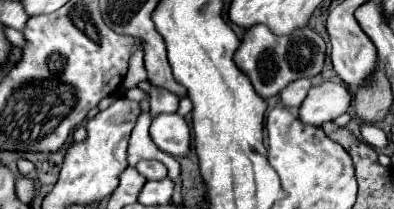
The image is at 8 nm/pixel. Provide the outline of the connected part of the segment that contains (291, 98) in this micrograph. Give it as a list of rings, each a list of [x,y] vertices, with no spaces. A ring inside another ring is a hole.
[[[300,78],[296,82],[290,82],[282,92],[280,92],[280,100],[284,102],[284,106],[300,106],[302,100],[306,98],[308,90],[312,88],[312,82],[308,78]]]

